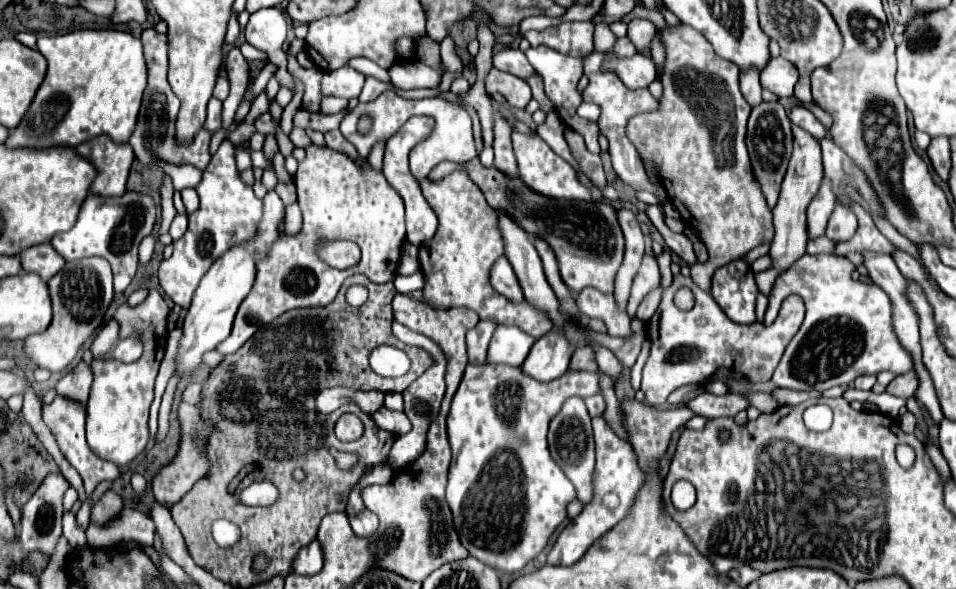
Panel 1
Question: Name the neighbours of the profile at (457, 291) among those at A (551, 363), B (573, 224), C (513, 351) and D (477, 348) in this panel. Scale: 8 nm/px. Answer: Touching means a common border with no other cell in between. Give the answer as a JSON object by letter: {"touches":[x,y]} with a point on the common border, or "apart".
{"A":{"touches":[544,334]},"B":{"touches":[479,188]},"C":{"touches":[520,329]},"D":{"touches":[489,320]}}

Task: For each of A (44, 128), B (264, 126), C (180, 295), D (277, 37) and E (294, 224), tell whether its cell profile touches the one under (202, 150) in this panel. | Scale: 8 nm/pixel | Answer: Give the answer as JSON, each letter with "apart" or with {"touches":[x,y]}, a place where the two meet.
{"A":{"touches":[144,88]},"B":"apart","C":{"touches":[208,162]},"D":"apart","E":"apart"}

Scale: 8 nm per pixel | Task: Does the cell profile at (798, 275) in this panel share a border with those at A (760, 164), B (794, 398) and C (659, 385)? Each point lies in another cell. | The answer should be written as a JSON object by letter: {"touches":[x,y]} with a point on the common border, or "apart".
{"A":"apart","B":{"touches":[800,390]},"C":{"touches":[797,329]}}

